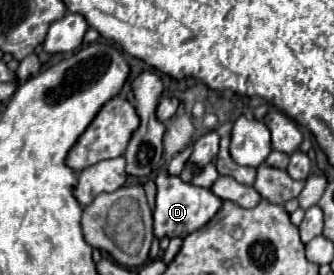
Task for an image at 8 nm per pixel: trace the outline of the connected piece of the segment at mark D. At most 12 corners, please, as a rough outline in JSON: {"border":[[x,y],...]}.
{"border":[[157,173],[153,235],[187,237],[221,207],[209,189]]}

